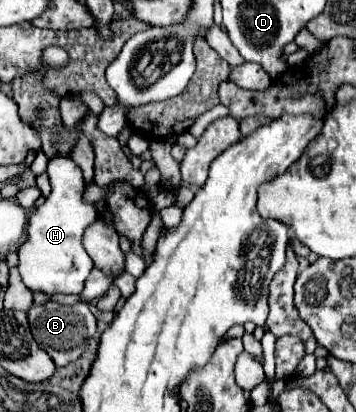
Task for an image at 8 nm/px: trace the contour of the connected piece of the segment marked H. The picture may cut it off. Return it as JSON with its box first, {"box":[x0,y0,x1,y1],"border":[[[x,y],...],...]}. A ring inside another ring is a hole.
{"box":[17,155,97,295],"border":[[[55,155],[49,159],[49,167],[47,167],[49,179],[51,179],[51,195],[47,197],[47,201],[37,207],[33,211],[33,215],[29,217],[29,227],[27,227],[27,241],[17,249],[19,253],[19,273],[23,283],[31,289],[31,291],[45,291],[49,295],[57,295],[57,293],[81,293],[85,279],[89,277],[91,269],[93,269],[93,259],[89,257],[89,253],[83,249],[83,231],[85,225],[93,223],[93,219],[97,219],[97,211],[93,209],[93,205],[83,203],[81,195],[83,195],[83,173],[81,169],[65,155]]]}

